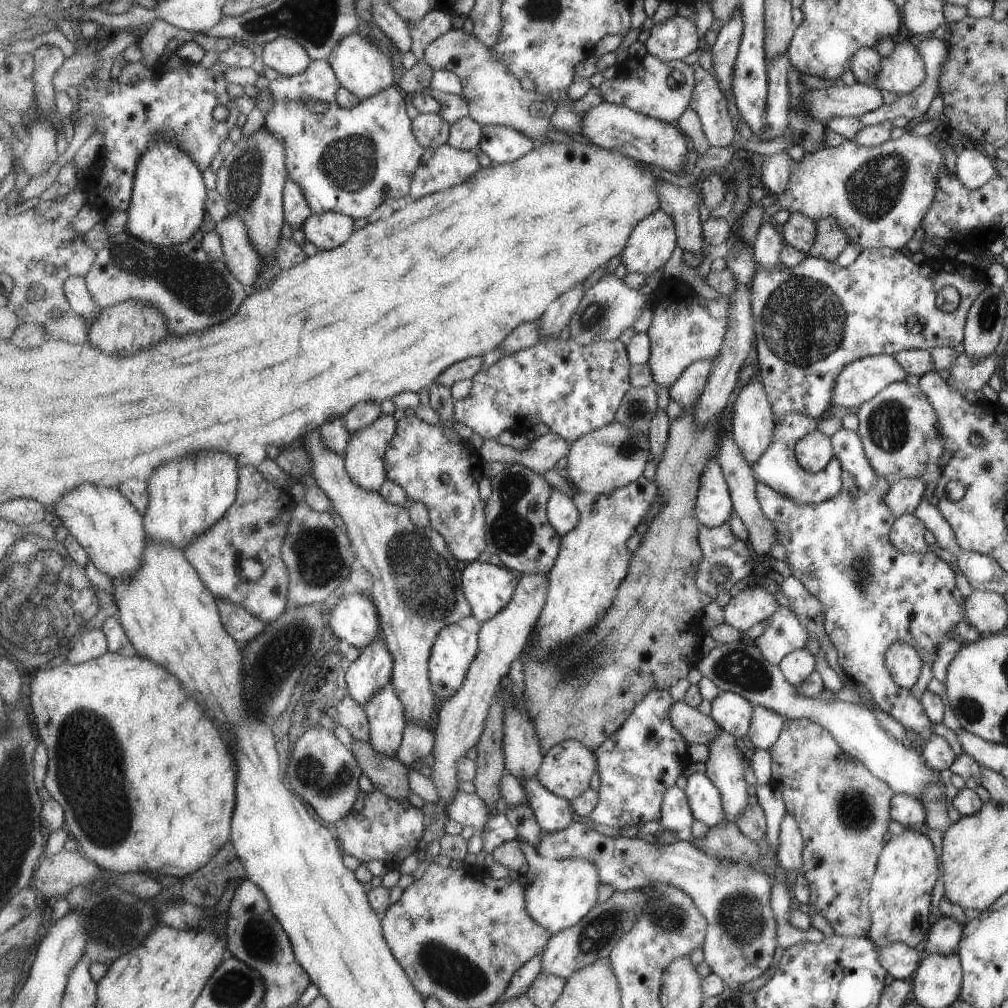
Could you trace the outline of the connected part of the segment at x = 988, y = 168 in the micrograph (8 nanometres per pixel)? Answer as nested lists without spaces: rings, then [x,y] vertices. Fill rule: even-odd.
[[[977,146],[961,147],[961,152],[956,156],[954,176],[963,186],[970,189],[979,188],[995,174],[993,159],[979,152]]]

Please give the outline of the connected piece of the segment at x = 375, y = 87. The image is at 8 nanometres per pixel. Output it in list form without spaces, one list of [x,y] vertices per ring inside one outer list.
[[[357,32],[348,34],[337,44],[335,50],[331,53],[329,62],[334,67],[342,86],[355,93],[361,100],[375,96],[396,83],[393,64],[389,60],[389,56],[385,56],[375,42],[363,38]]]

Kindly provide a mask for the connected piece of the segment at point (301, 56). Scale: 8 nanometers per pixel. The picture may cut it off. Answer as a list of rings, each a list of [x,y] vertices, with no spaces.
[[[284,36],[263,47],[262,60],[265,67],[288,77],[301,74],[314,61],[299,41]]]

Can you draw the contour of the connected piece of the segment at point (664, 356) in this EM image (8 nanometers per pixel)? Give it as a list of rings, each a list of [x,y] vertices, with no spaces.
[[[669,279],[654,297],[653,321],[648,328],[652,355],[648,360],[656,386],[670,387],[683,372],[701,359],[717,358],[730,328],[731,301],[725,297],[706,300],[693,286]]]

